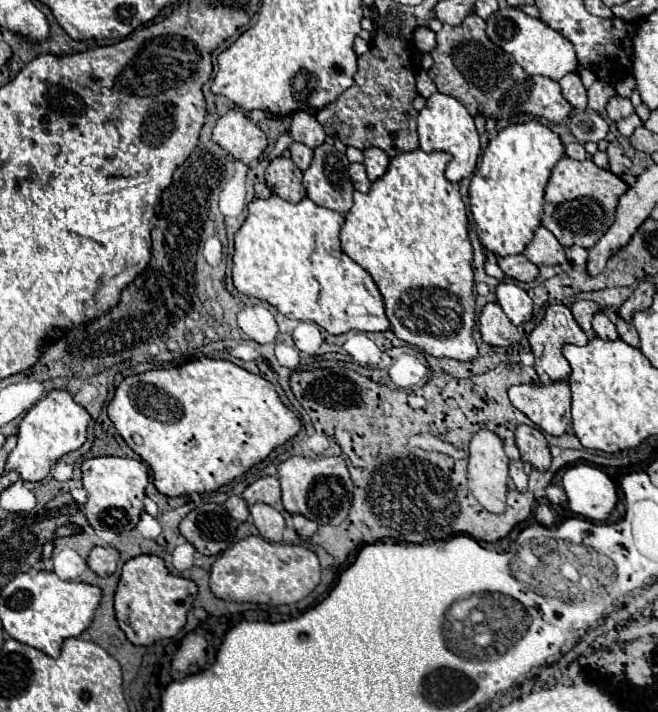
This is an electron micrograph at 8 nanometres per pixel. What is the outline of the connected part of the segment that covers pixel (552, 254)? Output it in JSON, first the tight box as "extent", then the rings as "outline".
{"extent":[524,226,566,266],"outline":[[[538,226],[538,230],[534,232],[532,242],[524,250],[524,256],[536,266],[542,266],[542,264],[556,266],[556,264],[566,262],[564,246],[544,226]]]}

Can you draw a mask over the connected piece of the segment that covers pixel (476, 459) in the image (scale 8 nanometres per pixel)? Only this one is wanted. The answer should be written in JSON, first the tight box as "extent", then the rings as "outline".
{"extent":[468,430,508,514],"outline":[[[480,430],[470,440],[470,464],[468,464],[468,486],[474,498],[494,514],[502,514],[506,510],[506,492],[508,492],[508,456],[504,454],[502,440],[488,432]]]}

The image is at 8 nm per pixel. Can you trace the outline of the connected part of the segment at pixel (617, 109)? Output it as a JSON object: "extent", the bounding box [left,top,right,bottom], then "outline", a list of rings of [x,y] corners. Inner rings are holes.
{"extent":[606,96,634,122],"outline":[[[622,96],[612,98],[608,102],[608,108],[606,110],[608,110],[608,118],[614,120],[614,122],[618,122],[618,120],[622,120],[622,118],[626,118],[626,116],[630,116],[634,112],[632,102],[628,98],[622,98]]]}

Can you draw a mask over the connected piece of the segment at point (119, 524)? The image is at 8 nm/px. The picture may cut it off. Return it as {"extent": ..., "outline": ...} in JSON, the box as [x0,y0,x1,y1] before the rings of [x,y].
{"extent":[82,458,148,534],"outline":[[[90,458],[82,464],[82,482],[88,492],[86,516],[94,530],[112,530],[116,534],[136,528],[142,514],[144,488],[148,484],[148,468],[132,458]]]}

